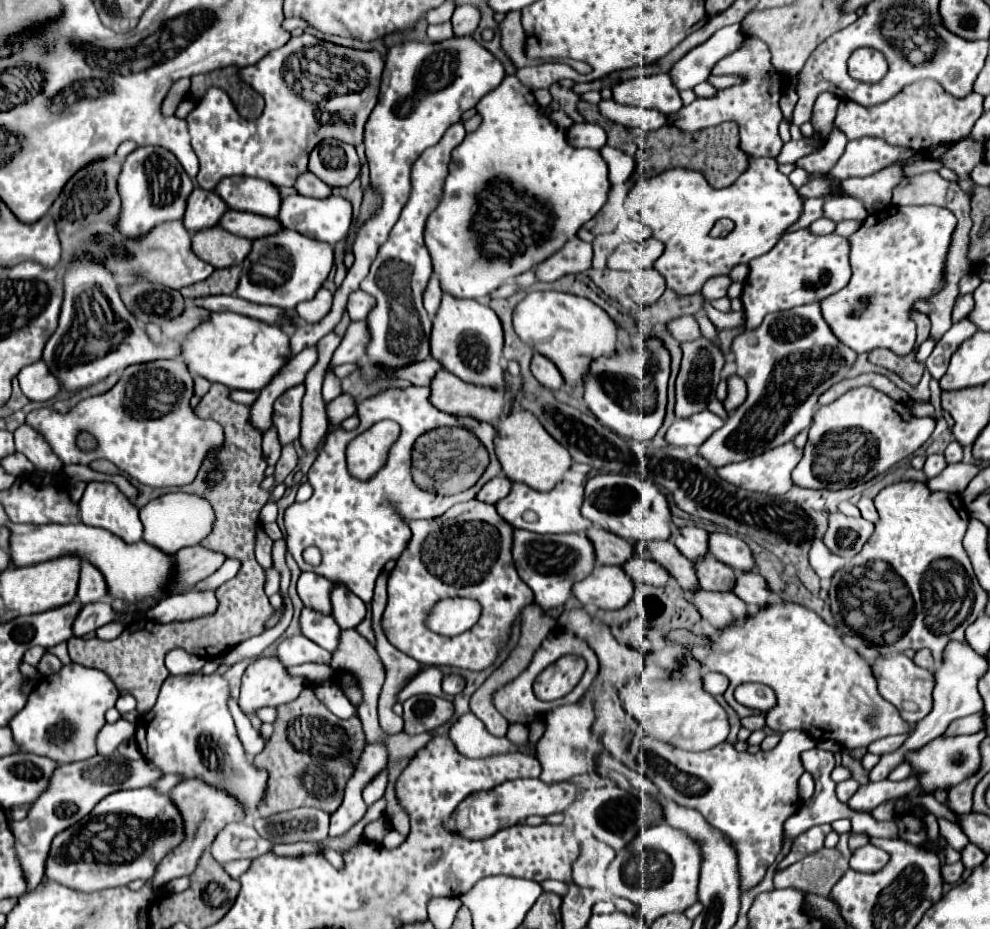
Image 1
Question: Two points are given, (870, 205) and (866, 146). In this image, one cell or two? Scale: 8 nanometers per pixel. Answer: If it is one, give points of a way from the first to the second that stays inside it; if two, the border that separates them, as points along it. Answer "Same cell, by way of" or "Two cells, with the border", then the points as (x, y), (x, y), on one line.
Two cells, with the border (841, 181), (847, 180), (848, 178), (868, 177), (876, 174), (876, 172), (882, 171), (884, 168), (887, 168), (892, 164), (897, 163)

